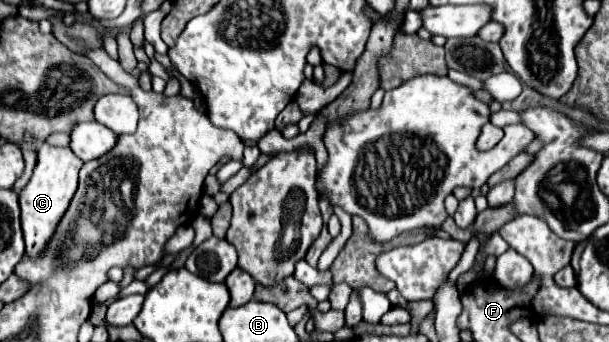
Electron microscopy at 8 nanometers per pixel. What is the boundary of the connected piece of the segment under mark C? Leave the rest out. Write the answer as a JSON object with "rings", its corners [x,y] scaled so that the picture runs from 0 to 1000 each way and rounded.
{"rings":[[[71,415],[61,433],[61,480],[54,491],[54,515],[48,538],[31,567],[31,602],[34,602],[34,661],[41,690],[41,737],[48,749],[61,749],[74,731],[80,696],[90,678],[90,661],[97,655],[100,632],[107,626],[123,556],[126,556],[126,520],[136,474],[120,450],[117,433],[84,427]]]}

